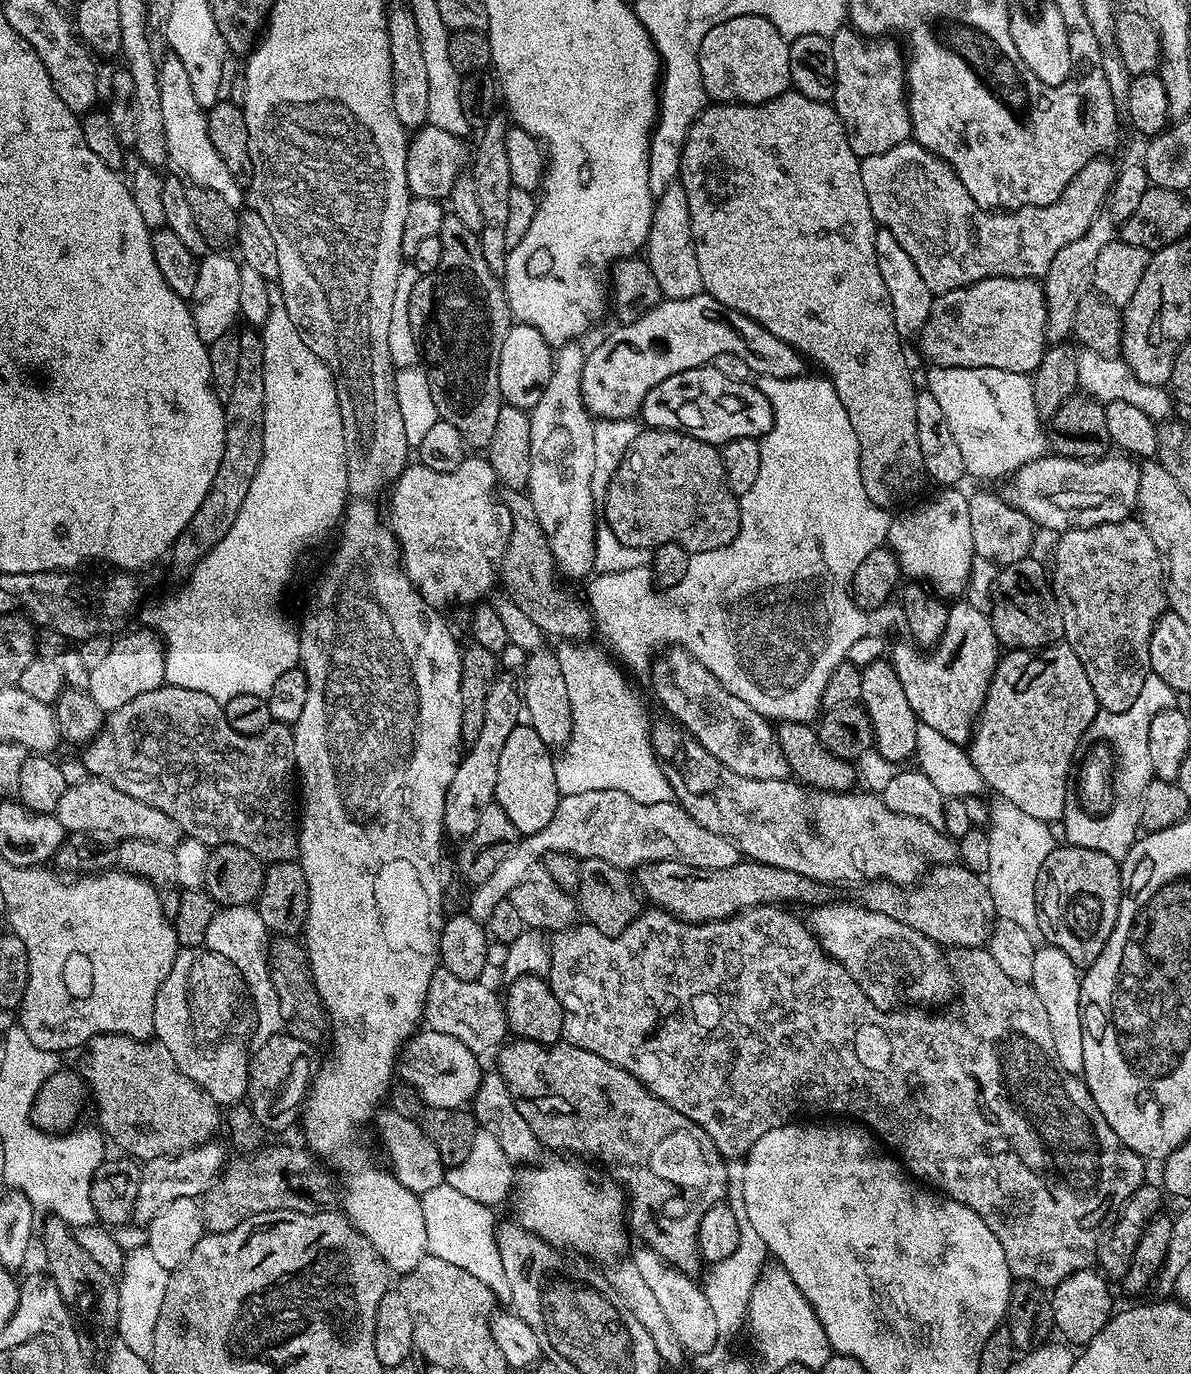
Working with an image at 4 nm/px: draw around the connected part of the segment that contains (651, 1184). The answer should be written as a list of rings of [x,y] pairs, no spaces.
[[[519,1038],[511,1042],[499,1049],[498,1071],[512,1099],[516,1101],[518,1114],[526,1118],[526,1126],[534,1130],[541,1145],[556,1152],[593,1156],[614,1179],[624,1183],[632,1199],[632,1209],[626,1212],[631,1231],[633,1228],[644,1239],[641,1241],[657,1252],[667,1264],[673,1264],[679,1272],[685,1272],[690,1277],[699,1277],[702,1257],[696,1244],[696,1235],[702,1214],[706,1214],[710,1206],[721,1203],[728,1194],[725,1157],[721,1156],[714,1142],[710,1142],[706,1130],[646,1090],[638,1078],[606,1062],[606,1058],[590,1054],[590,1050],[582,1050],[567,1042],[547,1045]]]

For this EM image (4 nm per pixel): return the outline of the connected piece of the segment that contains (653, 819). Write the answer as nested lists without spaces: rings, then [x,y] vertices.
[[[590,790],[586,794],[570,794],[561,796],[558,810],[554,810],[554,818],[550,818],[547,826],[542,826],[538,834],[517,839],[510,854],[494,866],[494,874],[490,874],[486,882],[472,888],[467,915],[487,922],[494,906],[509,899],[514,886],[528,879],[537,867],[536,860],[551,852],[565,852],[580,860],[602,858],[602,862],[610,862],[625,870],[635,870],[642,864],[663,860],[706,870],[726,870],[742,860],[742,853],[733,840],[714,834],[714,830],[706,830],[706,826],[698,826],[698,822],[672,800],[653,804],[634,802],[634,798],[630,798],[630,794],[622,794],[622,790]]]

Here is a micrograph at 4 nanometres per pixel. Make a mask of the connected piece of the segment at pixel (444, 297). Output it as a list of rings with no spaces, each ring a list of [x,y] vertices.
[[[445,215],[442,226],[440,227],[440,241],[442,242],[442,262],[438,262],[438,267],[430,274],[421,276],[420,280],[414,286],[410,294],[410,326],[414,330],[417,342],[420,343],[420,355],[422,357],[423,367],[428,370],[428,381],[430,382],[430,395],[434,398],[434,406],[438,410],[441,420],[450,422],[450,426],[458,429],[458,434],[462,434],[465,445],[469,449],[480,448],[487,449],[490,438],[494,438],[494,425],[498,423],[498,410],[502,407],[500,398],[500,387],[498,386],[498,358],[502,354],[502,338],[506,338],[506,330],[512,327],[514,317],[512,311],[508,308],[508,299],[504,297],[504,290],[497,273],[486,266],[486,258],[482,258],[482,246],[480,237],[477,233],[470,231],[454,215]]]

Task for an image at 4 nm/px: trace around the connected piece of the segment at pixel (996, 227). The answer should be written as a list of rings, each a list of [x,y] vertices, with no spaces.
[[[905,142],[894,146],[886,154],[865,156],[860,162],[862,190],[870,202],[872,216],[880,228],[889,228],[896,235],[902,250],[914,258],[922,282],[930,286],[933,294],[949,292],[991,276],[1014,278],[1042,278],[1054,256],[1070,242],[1086,234],[1092,220],[1101,215],[1102,205],[1107,201],[1111,188],[1111,173],[1096,170],[1097,165],[1086,165],[1066,186],[1066,190],[1053,204],[1041,208],[1017,208],[1015,210],[989,210],[980,208],[970,198],[966,186],[958,174],[942,158],[928,152],[921,144]]]

